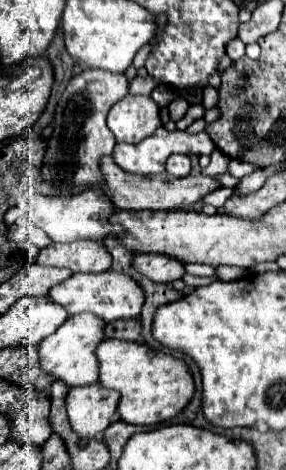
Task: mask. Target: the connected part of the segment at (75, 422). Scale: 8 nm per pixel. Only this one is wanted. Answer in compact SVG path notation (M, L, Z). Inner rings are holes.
M75 386L67 396L67 414L71 428L85 438L99 436L109 424L117 410L119 392L99 386Z

